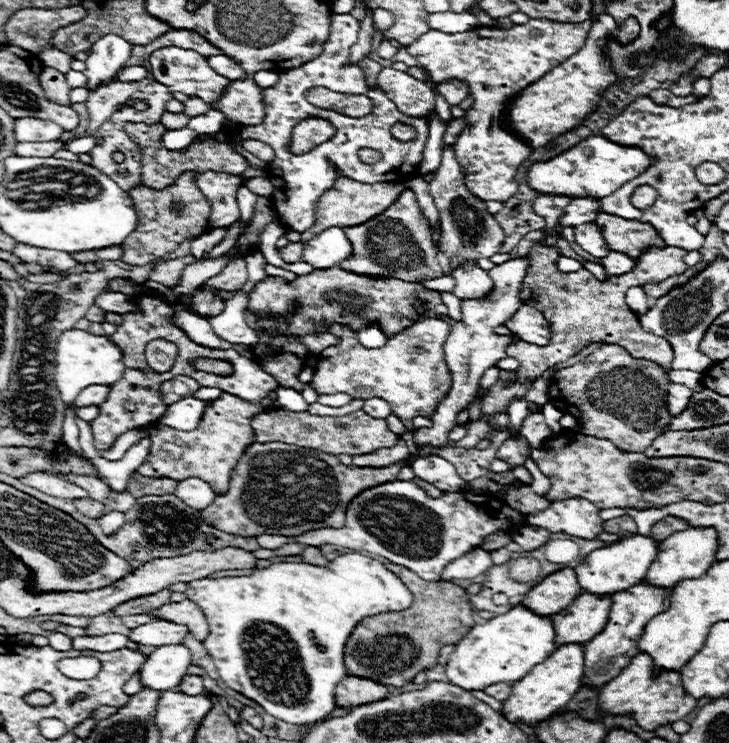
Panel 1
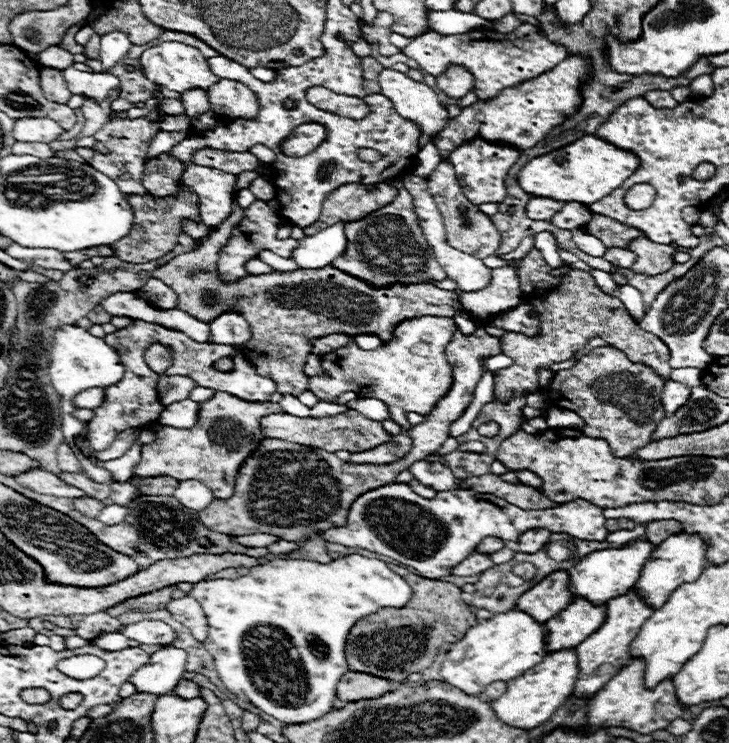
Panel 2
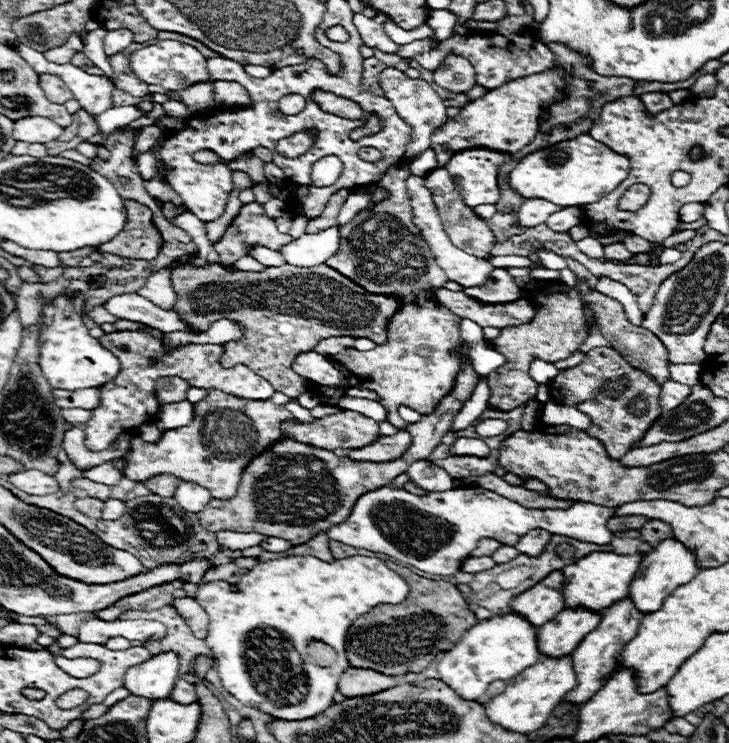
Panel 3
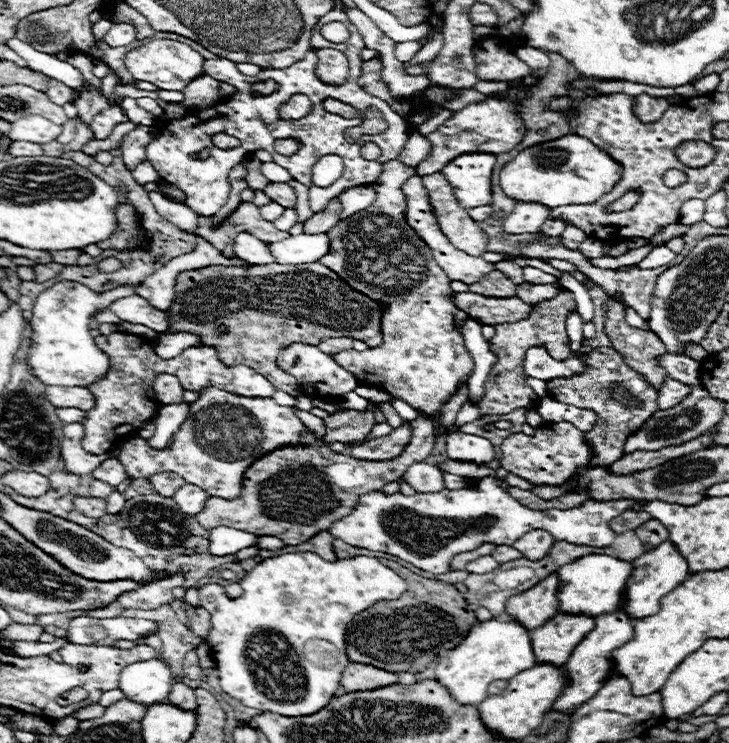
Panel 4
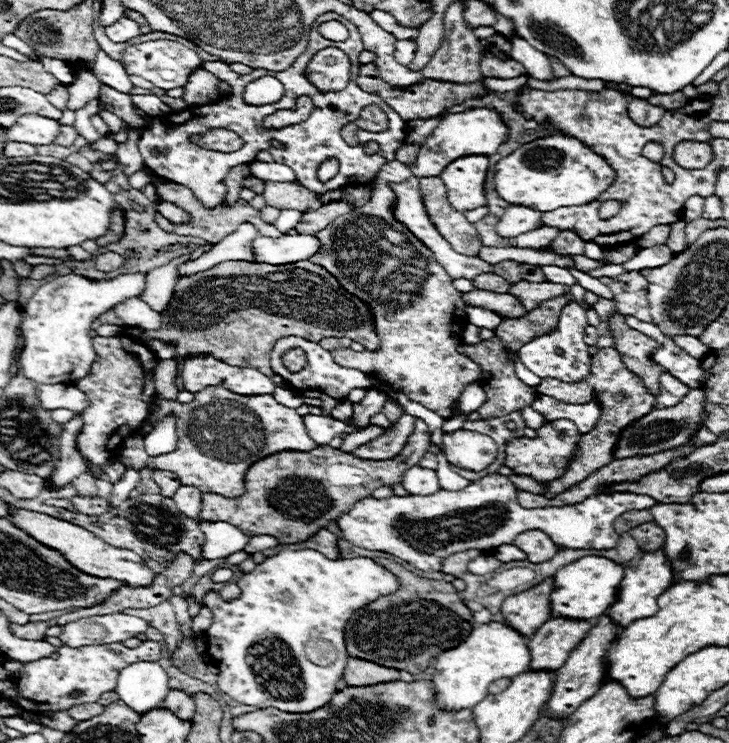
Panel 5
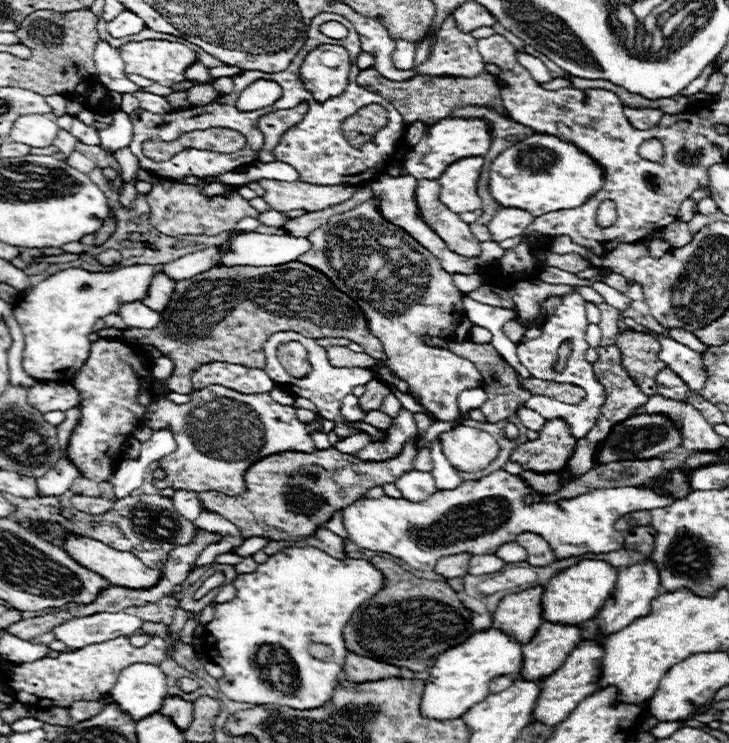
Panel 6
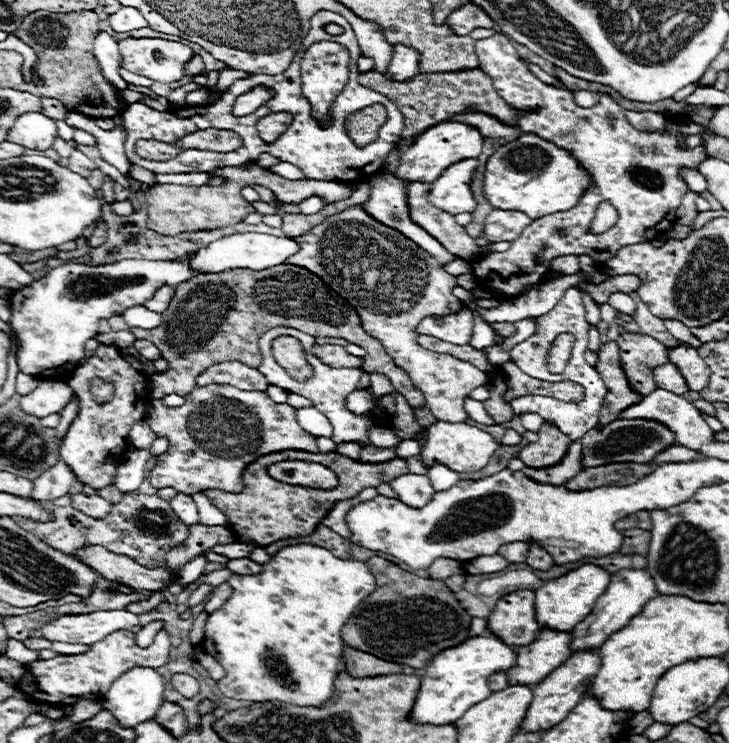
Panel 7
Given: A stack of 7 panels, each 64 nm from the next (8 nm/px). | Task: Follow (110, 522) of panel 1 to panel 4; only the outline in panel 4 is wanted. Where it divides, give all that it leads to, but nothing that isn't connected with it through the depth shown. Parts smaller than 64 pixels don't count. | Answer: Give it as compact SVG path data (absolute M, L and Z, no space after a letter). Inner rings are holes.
M112 492L112 494L106 498L106 510L108 510L108 514L118 514L118 512L124 508L124 502L126 502L124 494Z

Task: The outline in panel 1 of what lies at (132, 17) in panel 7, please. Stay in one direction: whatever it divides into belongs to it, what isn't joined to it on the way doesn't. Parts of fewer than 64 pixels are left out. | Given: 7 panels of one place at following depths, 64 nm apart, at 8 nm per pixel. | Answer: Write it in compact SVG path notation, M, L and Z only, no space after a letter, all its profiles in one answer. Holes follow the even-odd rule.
M106 34L94 42L92 52L86 60L84 76L88 78L86 88L98 90L100 86L108 86L110 80L126 66L130 58L132 44L116 34Z

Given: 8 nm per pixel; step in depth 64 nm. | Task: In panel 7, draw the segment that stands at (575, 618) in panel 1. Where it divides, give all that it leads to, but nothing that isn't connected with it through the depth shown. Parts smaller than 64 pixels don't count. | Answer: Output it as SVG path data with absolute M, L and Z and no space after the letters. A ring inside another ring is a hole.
M542 628L536 640L528 646L518 646L518 664L508 672L510 686L514 684L538 684L544 676L554 672L570 654L572 630L558 632L552 628Z

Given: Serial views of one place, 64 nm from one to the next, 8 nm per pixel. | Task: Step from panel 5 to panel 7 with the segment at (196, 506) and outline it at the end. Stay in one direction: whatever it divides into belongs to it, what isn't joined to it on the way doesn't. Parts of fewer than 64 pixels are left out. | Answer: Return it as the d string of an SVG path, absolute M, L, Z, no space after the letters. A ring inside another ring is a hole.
M176 494L172 500L170 500L170 506L174 508L176 516L184 522L184 524L196 524L198 522L198 508L196 508L196 502L192 500L192 496L188 494Z

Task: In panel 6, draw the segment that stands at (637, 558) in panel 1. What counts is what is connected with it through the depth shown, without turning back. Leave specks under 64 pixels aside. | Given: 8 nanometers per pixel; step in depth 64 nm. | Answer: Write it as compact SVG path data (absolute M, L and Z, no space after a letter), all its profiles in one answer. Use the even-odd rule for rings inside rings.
M580 560L576 566L560 570L550 582L546 584L546 592L542 598L544 620L558 622L558 624L580 624L584 620L594 618L604 602L610 598L610 592L616 584L618 568L610 566L604 560Z

